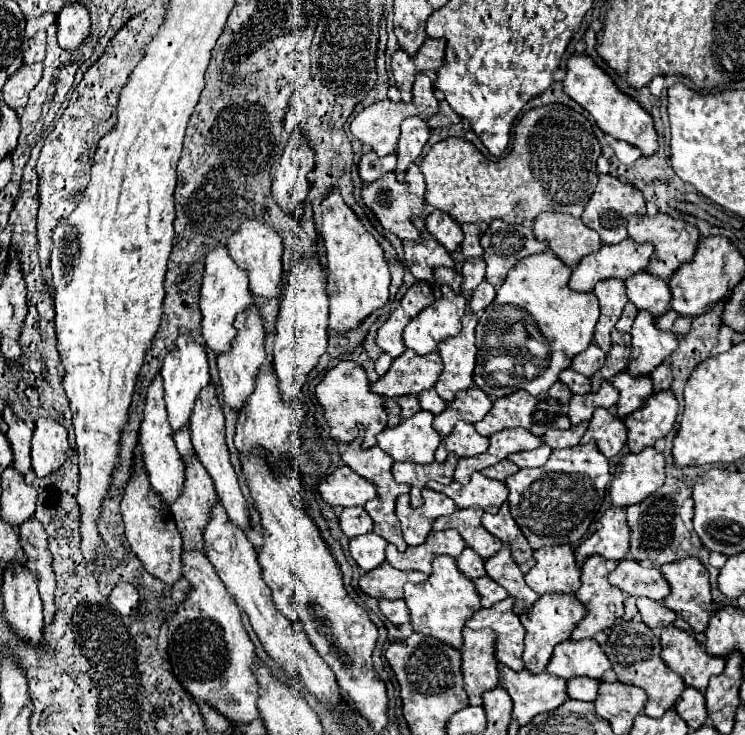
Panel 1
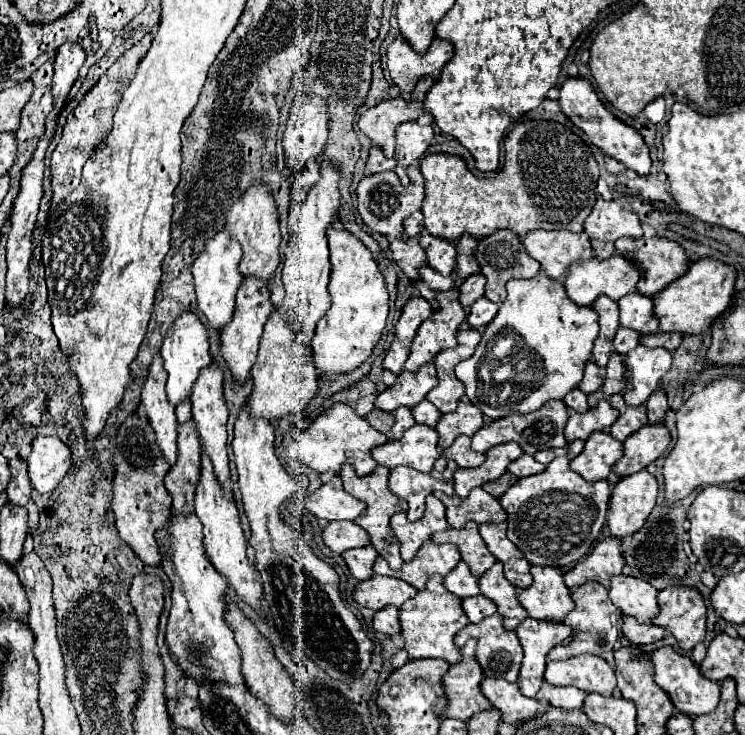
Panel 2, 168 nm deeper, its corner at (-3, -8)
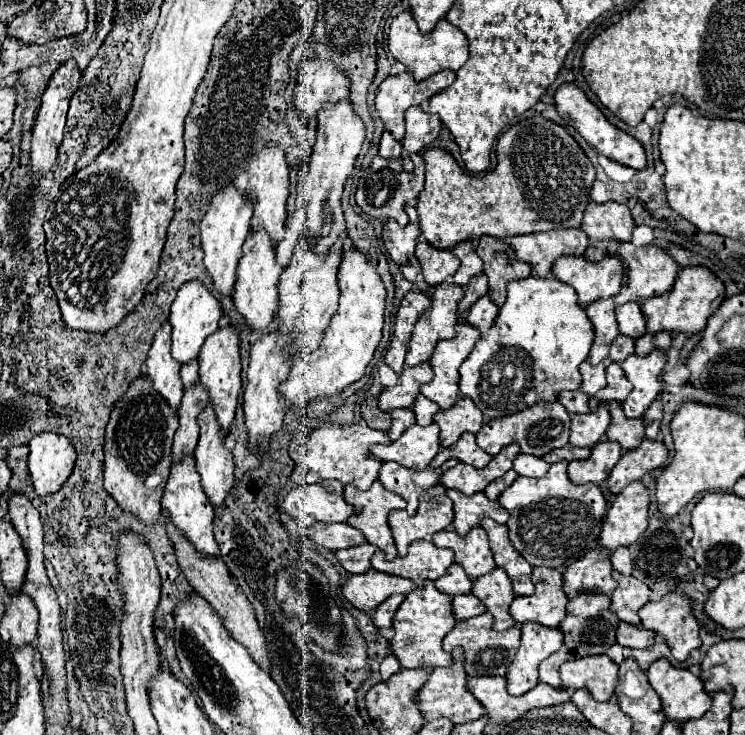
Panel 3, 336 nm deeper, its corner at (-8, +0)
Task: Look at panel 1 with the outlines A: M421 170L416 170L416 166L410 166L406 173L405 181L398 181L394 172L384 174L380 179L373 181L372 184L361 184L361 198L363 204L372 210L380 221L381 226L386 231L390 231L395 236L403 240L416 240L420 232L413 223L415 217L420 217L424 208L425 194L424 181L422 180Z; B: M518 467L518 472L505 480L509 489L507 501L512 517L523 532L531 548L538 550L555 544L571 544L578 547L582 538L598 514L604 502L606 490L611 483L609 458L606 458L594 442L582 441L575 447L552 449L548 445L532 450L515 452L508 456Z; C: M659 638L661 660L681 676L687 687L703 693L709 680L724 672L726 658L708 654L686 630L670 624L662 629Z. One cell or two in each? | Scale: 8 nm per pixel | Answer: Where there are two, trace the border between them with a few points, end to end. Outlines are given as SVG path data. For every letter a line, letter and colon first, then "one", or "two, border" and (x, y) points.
A: one
B: two, border (553, 449), (542, 465), (518, 469)
C: one

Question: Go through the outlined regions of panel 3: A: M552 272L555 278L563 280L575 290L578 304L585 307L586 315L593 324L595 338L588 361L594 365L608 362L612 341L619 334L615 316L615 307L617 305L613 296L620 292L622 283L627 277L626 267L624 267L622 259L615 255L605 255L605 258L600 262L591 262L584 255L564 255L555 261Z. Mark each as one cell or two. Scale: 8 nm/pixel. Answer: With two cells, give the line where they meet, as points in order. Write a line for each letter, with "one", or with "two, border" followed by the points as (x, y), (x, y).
A: two, border (612, 297), (610, 295), (608, 297), (600, 297), (584, 306)

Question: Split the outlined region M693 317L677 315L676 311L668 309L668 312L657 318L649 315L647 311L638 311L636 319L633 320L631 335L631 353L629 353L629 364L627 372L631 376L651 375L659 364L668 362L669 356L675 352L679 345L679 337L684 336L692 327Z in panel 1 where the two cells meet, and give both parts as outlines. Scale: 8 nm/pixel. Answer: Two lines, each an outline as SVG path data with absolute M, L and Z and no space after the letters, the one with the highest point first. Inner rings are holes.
M668 309L663 316L656 318L656 326L660 330L675 332L679 337L684 336L692 327L693 317L677 315L676 311Z
M638 311L629 334L631 353L627 372L637 378L651 375L659 364L668 362L679 345L679 336L675 332L660 330L656 318L647 311Z

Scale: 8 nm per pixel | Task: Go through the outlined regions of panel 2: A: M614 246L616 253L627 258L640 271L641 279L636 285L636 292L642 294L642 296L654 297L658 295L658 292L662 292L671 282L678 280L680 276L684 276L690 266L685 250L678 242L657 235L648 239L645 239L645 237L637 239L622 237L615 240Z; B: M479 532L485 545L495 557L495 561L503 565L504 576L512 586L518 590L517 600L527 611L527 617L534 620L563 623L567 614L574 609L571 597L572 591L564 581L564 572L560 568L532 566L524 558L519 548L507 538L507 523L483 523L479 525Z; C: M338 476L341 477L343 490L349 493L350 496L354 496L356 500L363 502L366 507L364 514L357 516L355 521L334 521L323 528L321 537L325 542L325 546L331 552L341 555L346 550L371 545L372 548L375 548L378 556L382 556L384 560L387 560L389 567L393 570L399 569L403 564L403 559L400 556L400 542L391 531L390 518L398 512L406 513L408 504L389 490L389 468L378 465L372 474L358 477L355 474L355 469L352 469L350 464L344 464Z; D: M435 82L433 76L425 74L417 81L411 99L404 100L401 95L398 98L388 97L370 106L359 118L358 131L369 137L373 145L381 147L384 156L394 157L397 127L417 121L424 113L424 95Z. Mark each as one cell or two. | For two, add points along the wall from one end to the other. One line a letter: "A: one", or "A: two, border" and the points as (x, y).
A: one
B: two, border (532, 566), (529, 569), (531, 583), (527, 587), (518, 590)
C: two, border (354, 521), (355, 524), (366, 532), (370, 544)
D: one

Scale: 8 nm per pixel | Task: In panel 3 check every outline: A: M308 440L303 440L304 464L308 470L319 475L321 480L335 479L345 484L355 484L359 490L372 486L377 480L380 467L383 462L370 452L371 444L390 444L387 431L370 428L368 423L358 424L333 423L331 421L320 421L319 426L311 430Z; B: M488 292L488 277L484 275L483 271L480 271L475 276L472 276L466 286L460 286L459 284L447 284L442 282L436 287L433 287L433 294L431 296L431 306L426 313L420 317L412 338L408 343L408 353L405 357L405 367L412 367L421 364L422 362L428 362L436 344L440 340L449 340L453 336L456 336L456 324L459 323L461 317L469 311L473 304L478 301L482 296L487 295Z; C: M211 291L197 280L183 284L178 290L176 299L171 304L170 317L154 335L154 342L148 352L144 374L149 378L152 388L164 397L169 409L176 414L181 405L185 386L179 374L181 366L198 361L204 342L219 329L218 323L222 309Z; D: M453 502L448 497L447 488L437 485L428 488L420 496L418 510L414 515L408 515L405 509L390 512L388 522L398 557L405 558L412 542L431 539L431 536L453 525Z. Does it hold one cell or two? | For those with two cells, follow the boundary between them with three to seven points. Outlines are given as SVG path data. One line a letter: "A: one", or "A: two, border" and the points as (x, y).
A: one
B: two, border (463, 286), (463, 295), (457, 304), (457, 313), (461, 316)
C: two, border (168, 320), (170, 324), (171, 357), (180, 367)
D: one

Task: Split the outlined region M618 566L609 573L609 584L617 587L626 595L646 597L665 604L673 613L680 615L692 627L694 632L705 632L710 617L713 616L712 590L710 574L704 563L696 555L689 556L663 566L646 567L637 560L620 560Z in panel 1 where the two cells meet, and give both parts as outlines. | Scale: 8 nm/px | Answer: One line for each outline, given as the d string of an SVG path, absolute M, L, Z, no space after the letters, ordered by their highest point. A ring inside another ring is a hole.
M696 555L689 556L672 563L659 566L662 575L669 583L669 595L664 599L665 607L680 615L692 627L694 632L705 632L710 617L713 616L712 590L710 589L710 574L704 563Z
M620 560L618 566L609 573L609 584L626 595L646 597L664 603L669 595L669 583L659 567L642 566L637 560Z

